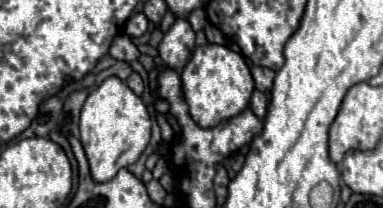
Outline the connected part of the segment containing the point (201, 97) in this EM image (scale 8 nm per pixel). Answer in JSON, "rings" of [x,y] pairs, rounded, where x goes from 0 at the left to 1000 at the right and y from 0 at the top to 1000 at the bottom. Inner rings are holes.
{"rings":[[[580,216],[512,226],[501,245],[496,293],[480,313],[470,351],[470,380],[491,543],[507,572],[507,591],[527,620],[554,620],[574,582],[590,582],[595,563],[611,563],[627,534],[637,534],[663,438],[663,389],[632,264]]]}

